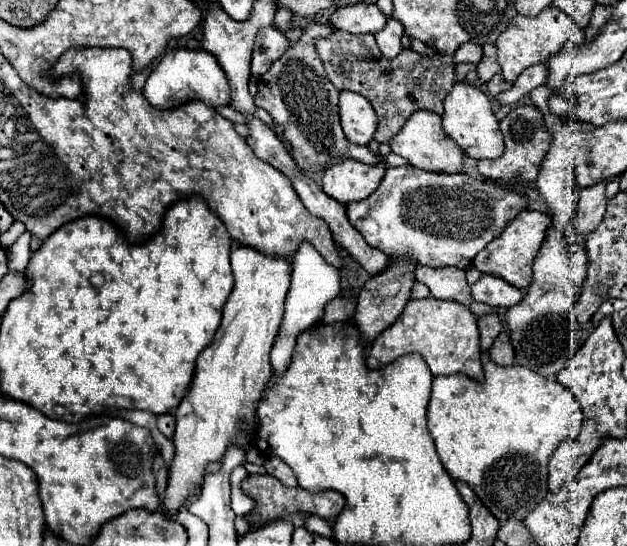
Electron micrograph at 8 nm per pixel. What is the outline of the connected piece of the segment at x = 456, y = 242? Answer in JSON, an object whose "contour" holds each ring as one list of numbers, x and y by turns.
{"contour":[[402,165,402,167,388,167,380,187,370,197,358,203,346,205,346,213,348,213,350,223,362,233,366,243,370,247,384,251,390,257,402,257,402,259,410,257,414,263,426,265,432,269,458,267,466,271,472,259,492,239,496,239,504,231,504,227,526,207,528,207,528,201,524,199,524,195,474,179,468,173,446,175,446,173,422,171,412,165]]}

